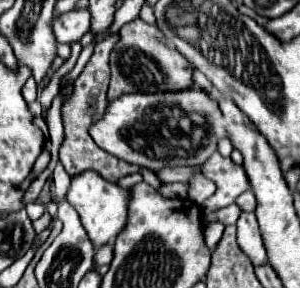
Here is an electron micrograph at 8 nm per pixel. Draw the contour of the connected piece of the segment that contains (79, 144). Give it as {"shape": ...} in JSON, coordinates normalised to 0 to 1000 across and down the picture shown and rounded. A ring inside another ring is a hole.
{"shape":[[[370,122],[350,142],[323,149],[303,205],[290,212],[290,226],[277,240],[277,253],[243,288],[237,337],[203,372],[203,406],[210,406],[210,441],[217,441],[217,483],[210,483],[203,510],[197,510],[197,552],[217,573],[217,587],[223,587],[230,608],[257,608],[257,601],[277,601],[277,594],[303,587],[303,594],[337,601],[370,635],[390,635],[417,608],[437,608],[437,601],[463,594],[457,573],[437,573],[423,559],[403,559],[403,552],[377,545],[370,531],[350,531],[297,476],[297,434],[323,427],[330,406],[350,399],[350,378],[357,378],[357,351],[350,351],[350,337],[357,337],[357,295],[363,295],[363,226],[357,219],[363,219],[363,177],[377,170],[383,142],[390,142],[390,122]],[[350,247],[357,247],[357,274],[350,274]]]}

